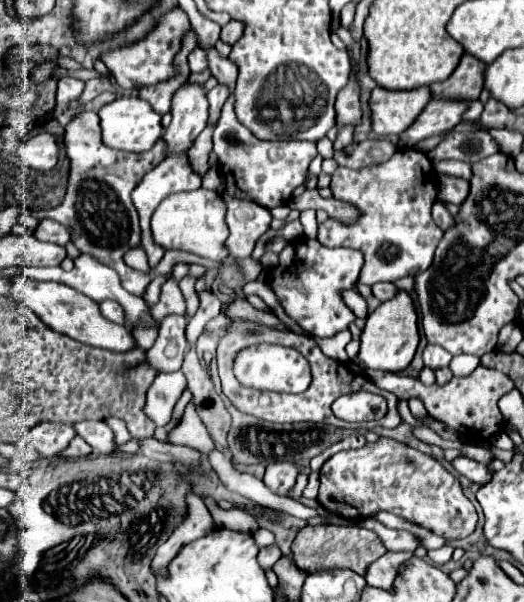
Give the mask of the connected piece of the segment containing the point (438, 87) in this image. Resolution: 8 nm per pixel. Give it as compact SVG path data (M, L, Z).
M464 53L464 57L460 59L460 65L446 81L430 85L432 97L450 97L456 101L458 99L476 101L482 91L484 69L486 69L486 63L482 63L470 53Z

